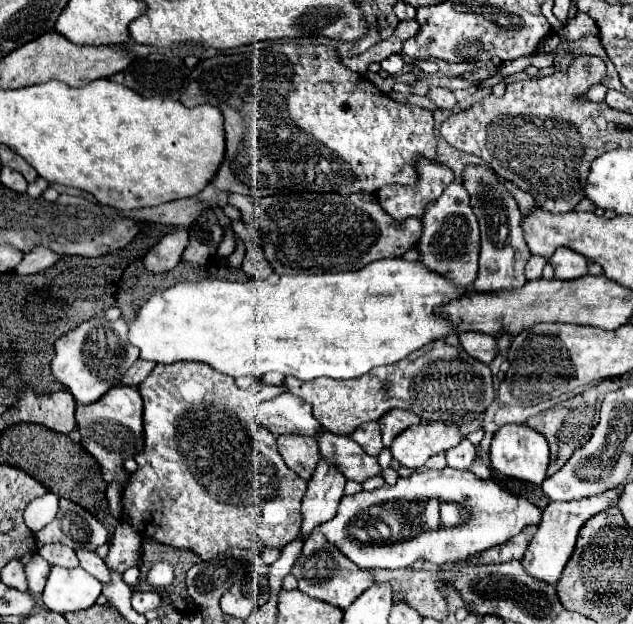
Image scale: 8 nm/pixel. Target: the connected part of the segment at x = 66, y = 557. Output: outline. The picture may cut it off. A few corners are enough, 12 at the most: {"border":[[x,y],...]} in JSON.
{"border":[[45,544],[43,560],[65,568],[79,566],[75,550],[63,544]]}

